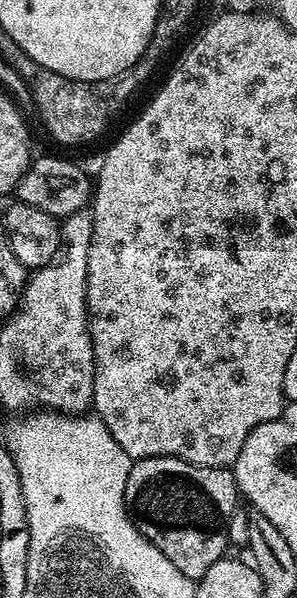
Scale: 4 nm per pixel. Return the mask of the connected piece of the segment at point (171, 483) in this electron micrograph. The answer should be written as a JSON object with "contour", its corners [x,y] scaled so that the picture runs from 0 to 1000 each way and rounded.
{"contour":[[[593,761],[495,764],[458,768],[434,784],[434,798],[421,804],[421,831],[414,833],[431,856],[455,866],[455,883],[488,896],[623,965],[670,970],[704,948],[768,926],[771,903],[764,886],[785,858],[811,841],[805,813],[791,803],[788,786],[758,781],[680,781],[636,771],[603,768]]]}

